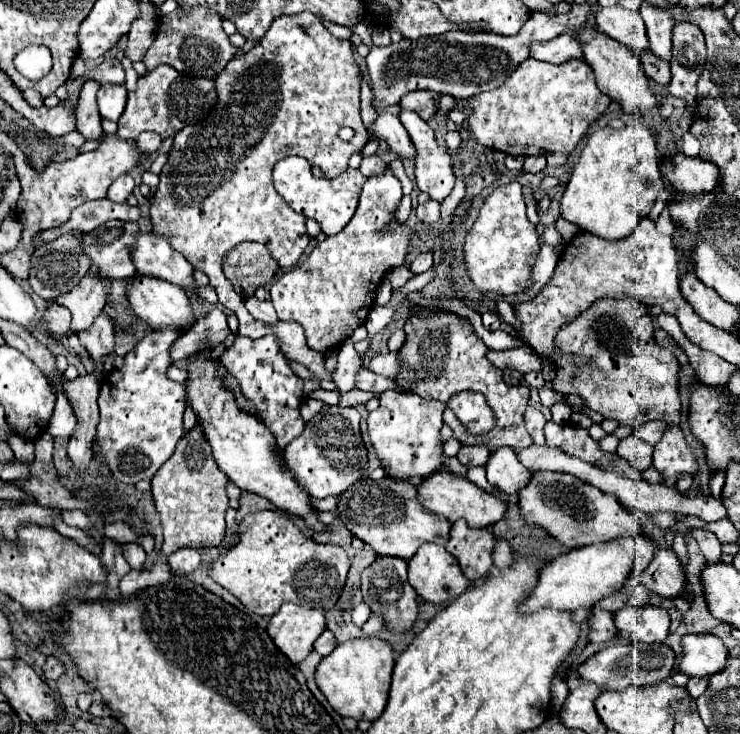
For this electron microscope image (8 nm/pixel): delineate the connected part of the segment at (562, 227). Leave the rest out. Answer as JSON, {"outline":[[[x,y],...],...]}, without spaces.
{"outline":[[[561,216],[556,222],[556,227],[566,243],[569,243],[580,232],[580,229],[575,224],[566,221]]]}

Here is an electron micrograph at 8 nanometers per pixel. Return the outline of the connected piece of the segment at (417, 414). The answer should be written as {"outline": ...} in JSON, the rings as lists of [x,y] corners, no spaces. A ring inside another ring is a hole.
{"outline":[[[385,391],[379,399],[379,409],[371,411],[367,417],[367,431],[387,477],[397,481],[427,479],[429,475],[445,467],[447,455],[443,453],[441,441],[441,415],[445,405],[433,399],[423,399],[419,395],[399,391]]]}

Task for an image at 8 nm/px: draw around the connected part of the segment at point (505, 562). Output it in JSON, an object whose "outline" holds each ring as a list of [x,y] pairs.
{"outline":[[[497,539],[495,547],[493,547],[493,563],[495,563],[495,567],[505,569],[505,567],[509,567],[511,561],[513,561],[513,553],[511,553],[509,543],[505,539]]]}

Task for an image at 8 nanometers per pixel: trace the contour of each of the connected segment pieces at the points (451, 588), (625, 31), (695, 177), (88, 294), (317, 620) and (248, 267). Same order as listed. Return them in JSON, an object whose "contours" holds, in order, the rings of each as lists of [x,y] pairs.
{"contours":[[[[423,543],[419,551],[409,559],[409,583],[429,603],[447,603],[467,589],[469,579],[463,575],[457,559],[441,545]]],[[[621,5],[601,7],[595,19],[597,19],[597,27],[601,33],[627,45],[635,55],[641,55],[641,51],[649,49],[645,23],[639,11],[631,11]]],[[[679,153],[673,163],[665,165],[663,175],[675,185],[679,193],[699,197],[715,193],[721,187],[721,173],[715,163],[705,163],[699,157],[691,159]]],[[[85,275],[85,283],[81,283],[81,287],[75,287],[57,299],[59,305],[65,305],[73,313],[69,335],[77,335],[79,331],[85,331],[93,325],[95,317],[105,307],[107,293],[109,287],[105,279],[89,279],[89,275]]],[[[285,603],[267,625],[267,633],[273,643],[295,665],[301,663],[313,651],[313,643],[323,631],[325,611],[307,609],[295,603]]],[[[241,243],[223,261],[223,271],[241,299],[253,297],[253,291],[273,281],[279,271],[277,261],[261,243]]]]}

